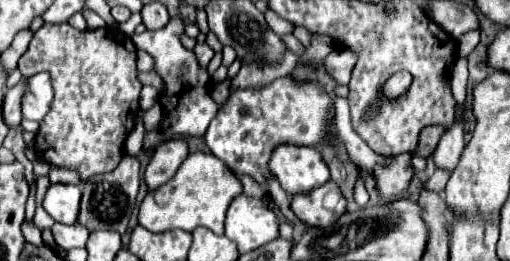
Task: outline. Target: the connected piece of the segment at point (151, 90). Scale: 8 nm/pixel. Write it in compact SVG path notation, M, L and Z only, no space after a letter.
M144 86L144 88L142 88L142 92L140 92L140 110L137 118L142 117L142 112L148 110L148 108L156 102L158 94L160 94L160 90L156 90L154 86Z

